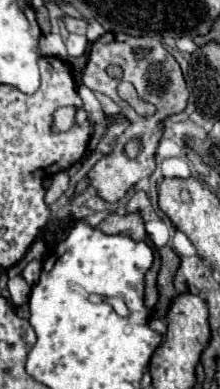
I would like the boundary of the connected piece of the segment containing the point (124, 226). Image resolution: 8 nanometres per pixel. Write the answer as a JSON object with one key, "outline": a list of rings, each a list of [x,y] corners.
{"outline":[[[137,213],[131,215],[111,215],[101,223],[111,223],[111,233],[119,233],[119,235],[127,235],[133,241],[145,241],[147,233],[143,227],[143,219]]]}

